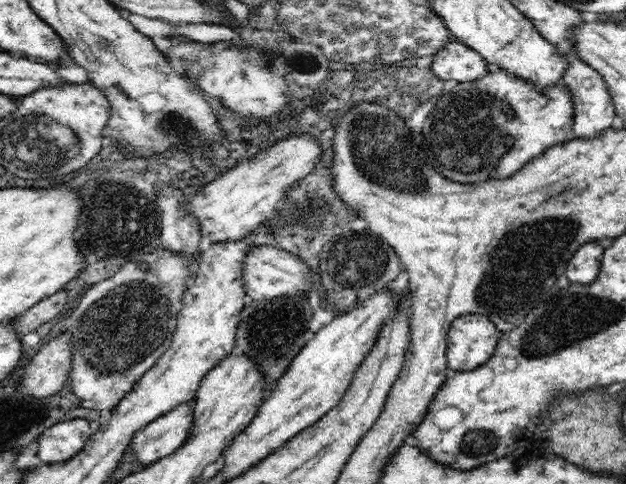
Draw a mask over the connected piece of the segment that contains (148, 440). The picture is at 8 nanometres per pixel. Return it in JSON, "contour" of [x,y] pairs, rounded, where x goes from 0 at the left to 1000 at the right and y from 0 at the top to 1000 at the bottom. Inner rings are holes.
{"contour":[[[310,826],[289,833],[214,895],[208,926],[219,952],[238,961],[292,919],[308,874]]]}

